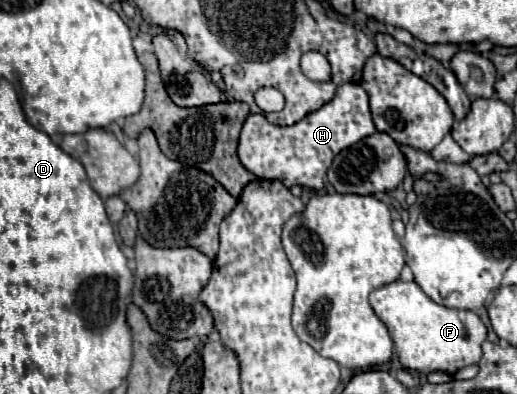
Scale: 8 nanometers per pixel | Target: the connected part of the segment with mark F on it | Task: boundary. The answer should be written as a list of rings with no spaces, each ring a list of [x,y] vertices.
[[[403,249],[403,259],[405,259],[405,265],[399,273],[399,279],[383,287],[377,287],[369,295],[369,303],[375,315],[385,323],[385,327],[391,333],[395,353],[401,365],[409,371],[429,375],[433,371],[455,373],[467,365],[479,363],[481,343],[487,337],[487,329],[483,321],[475,315],[475,311],[449,309],[431,301],[413,280],[415,275],[411,267],[407,265],[405,249]]]

